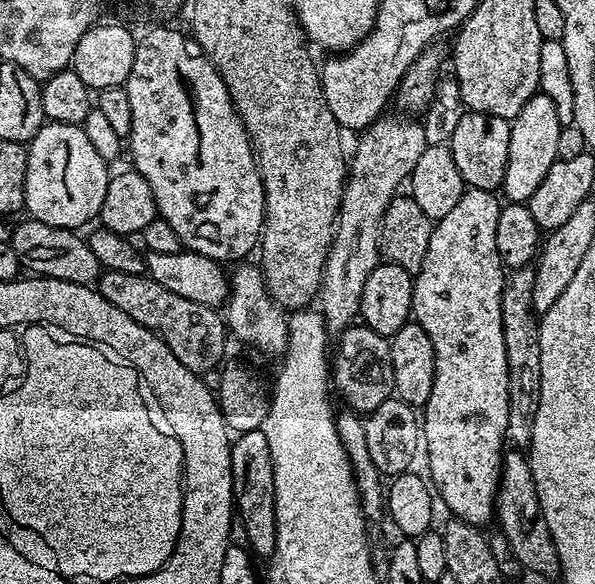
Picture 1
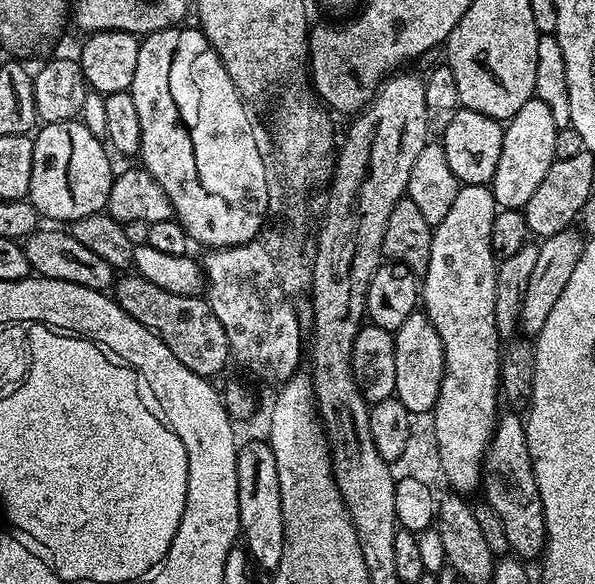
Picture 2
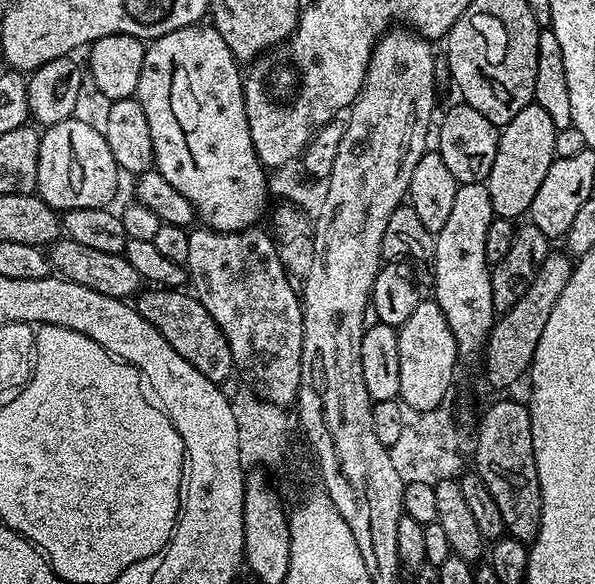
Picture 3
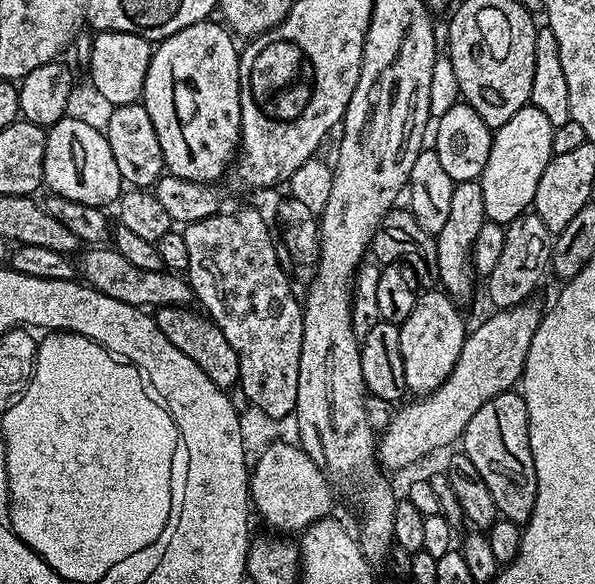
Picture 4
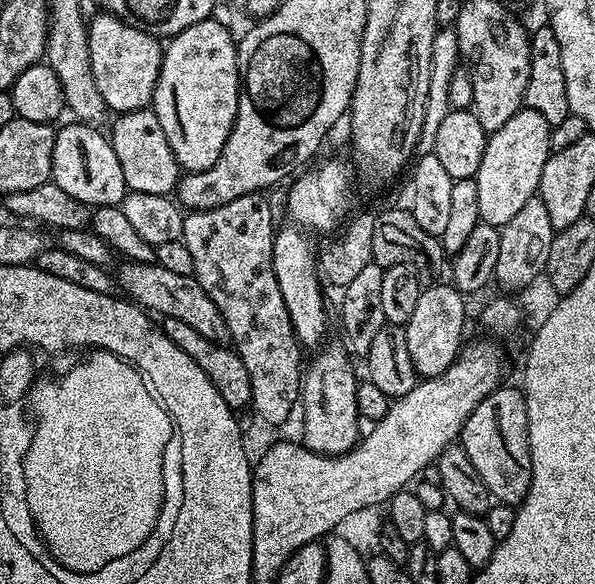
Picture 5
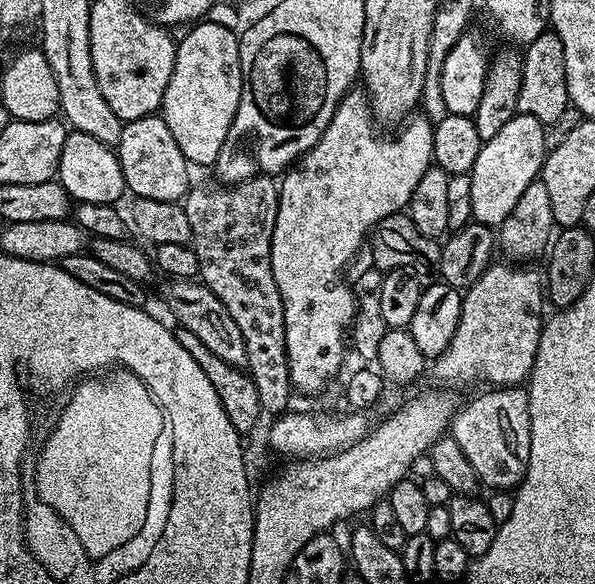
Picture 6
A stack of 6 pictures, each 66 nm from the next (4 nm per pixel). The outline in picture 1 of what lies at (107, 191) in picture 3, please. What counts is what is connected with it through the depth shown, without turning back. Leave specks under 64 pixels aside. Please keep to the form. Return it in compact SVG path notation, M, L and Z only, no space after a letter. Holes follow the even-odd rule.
M48 122L27 145L24 208L31 219L46 222L46 226L80 230L83 224L91 225L99 217L110 171L84 130L78 124Z

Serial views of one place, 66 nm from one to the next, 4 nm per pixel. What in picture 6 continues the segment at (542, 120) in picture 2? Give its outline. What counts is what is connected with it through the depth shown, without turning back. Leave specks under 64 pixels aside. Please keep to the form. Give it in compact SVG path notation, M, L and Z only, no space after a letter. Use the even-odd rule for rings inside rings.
M515 114L498 130L494 138L481 143L478 158L474 158L470 173L470 206L475 223L499 226L506 214L514 210L526 186L538 179L546 155L545 131L546 125L538 122L538 118Z

